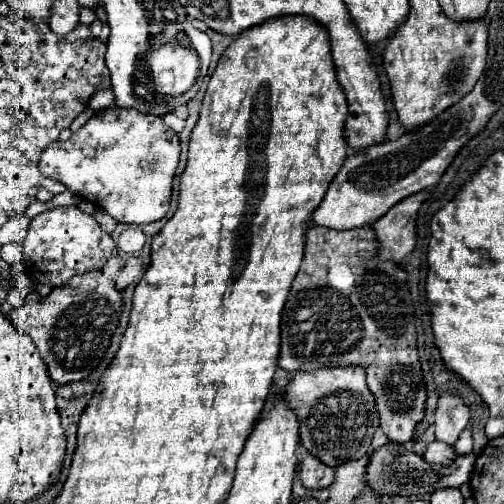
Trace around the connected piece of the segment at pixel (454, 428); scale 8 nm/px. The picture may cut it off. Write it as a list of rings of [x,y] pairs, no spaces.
[[[442,394],[436,408],[436,440],[454,446],[460,432],[468,426],[468,406],[452,394]]]

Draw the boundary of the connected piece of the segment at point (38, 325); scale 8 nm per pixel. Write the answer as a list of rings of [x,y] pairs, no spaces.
[[[88,272],[84,276],[74,276],[62,288],[54,288],[44,300],[24,302],[20,308],[16,308],[10,314],[10,320],[16,328],[20,328],[22,332],[26,332],[34,340],[42,360],[48,366],[50,378],[56,384],[68,384],[68,382],[78,382],[78,380],[86,378],[90,374],[90,370],[94,370],[98,366],[100,358],[104,356],[104,352],[110,344],[110,336],[116,328],[120,302],[122,302],[122,296],[112,280],[104,278],[102,272]]]

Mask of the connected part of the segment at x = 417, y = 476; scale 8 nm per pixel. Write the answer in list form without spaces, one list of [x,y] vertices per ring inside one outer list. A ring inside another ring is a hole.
[[[382,448],[372,454],[370,458],[370,472],[366,472],[368,484],[374,488],[376,494],[400,494],[400,496],[420,496],[424,492],[434,492],[438,488],[448,488],[448,486],[462,486],[470,480],[470,474],[474,470],[476,454],[460,454],[452,462],[452,466],[432,466],[422,462],[420,456],[416,456],[412,450],[402,450],[402,452],[392,452],[388,448]]]

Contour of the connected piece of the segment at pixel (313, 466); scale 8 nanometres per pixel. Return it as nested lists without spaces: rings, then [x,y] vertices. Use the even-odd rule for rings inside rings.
[[[306,454],[300,462],[298,476],[306,488],[328,488],[334,482],[334,468],[326,466],[312,454]]]

